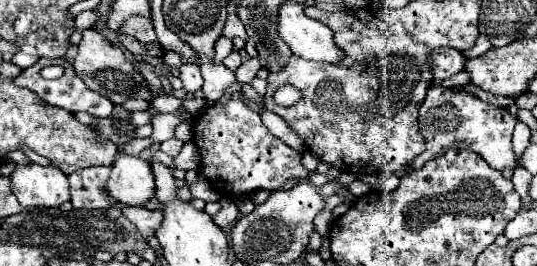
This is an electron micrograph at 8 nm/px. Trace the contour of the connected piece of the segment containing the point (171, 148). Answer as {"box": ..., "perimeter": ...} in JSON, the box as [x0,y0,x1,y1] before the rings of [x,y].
{"box":[161,137,183,157],"perimeter":[[[171,137],[165,143],[161,143],[161,151],[167,153],[167,155],[171,155],[171,157],[177,157],[179,151],[181,151],[181,147],[183,147],[183,141],[179,141],[177,137]]]}

